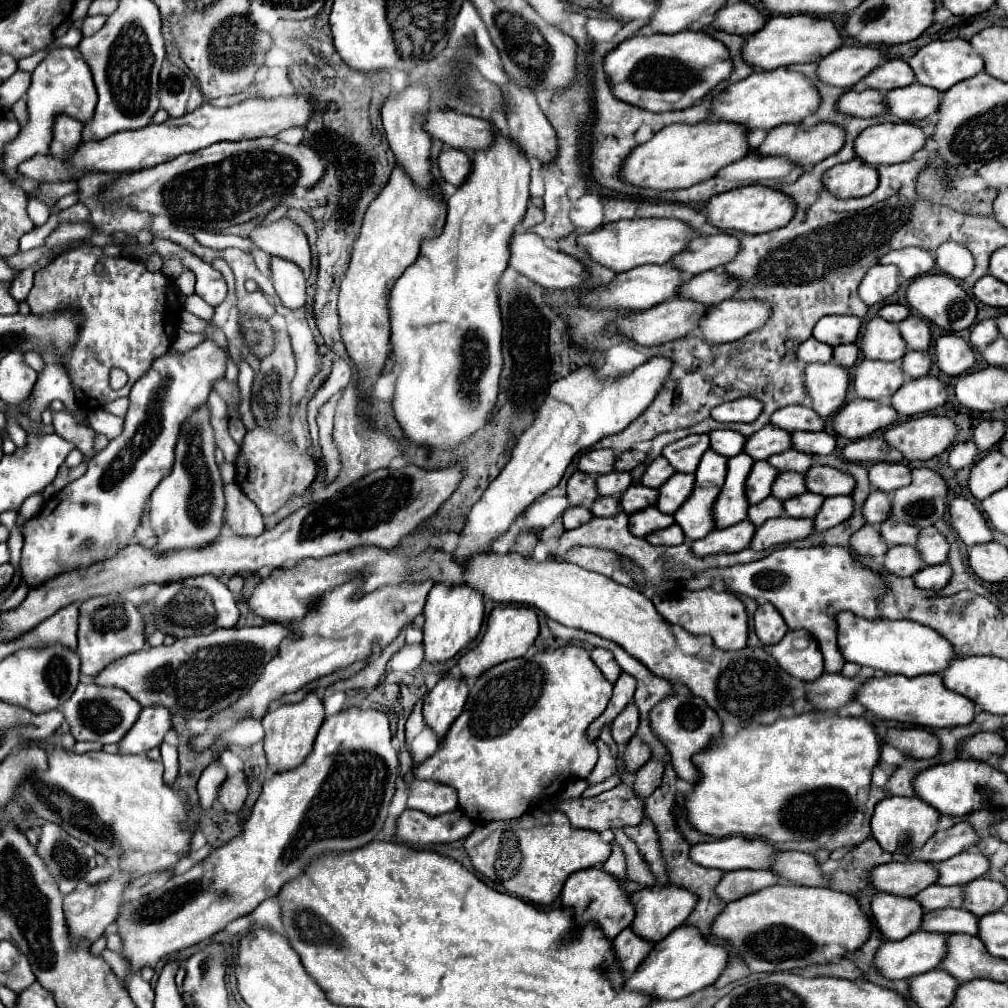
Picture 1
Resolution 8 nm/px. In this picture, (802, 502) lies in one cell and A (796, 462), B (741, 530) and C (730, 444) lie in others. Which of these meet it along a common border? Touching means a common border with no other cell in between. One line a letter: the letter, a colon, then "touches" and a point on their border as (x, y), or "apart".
A: apart
B: apart
C: apart

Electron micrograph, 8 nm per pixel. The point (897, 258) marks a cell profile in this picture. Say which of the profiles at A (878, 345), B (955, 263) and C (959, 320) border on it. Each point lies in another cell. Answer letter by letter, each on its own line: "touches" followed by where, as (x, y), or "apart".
A: apart
B: touches (934, 258)
C: touches (919, 275)

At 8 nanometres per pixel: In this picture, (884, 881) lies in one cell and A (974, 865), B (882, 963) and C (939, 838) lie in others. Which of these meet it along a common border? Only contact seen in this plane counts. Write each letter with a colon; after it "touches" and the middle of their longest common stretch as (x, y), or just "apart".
A: touches (936, 873)
B: apart
C: touches (922, 861)

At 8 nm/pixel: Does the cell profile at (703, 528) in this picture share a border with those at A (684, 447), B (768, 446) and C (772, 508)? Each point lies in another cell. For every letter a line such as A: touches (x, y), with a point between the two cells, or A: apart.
A: touches (700, 459)
B: apart
C: apart

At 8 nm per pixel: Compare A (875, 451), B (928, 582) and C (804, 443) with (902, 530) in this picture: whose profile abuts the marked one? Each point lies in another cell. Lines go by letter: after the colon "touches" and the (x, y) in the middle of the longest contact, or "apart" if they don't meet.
A: apart
B: apart
C: apart

